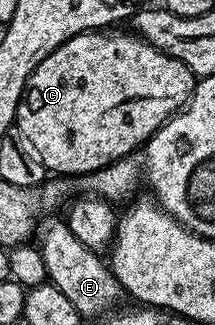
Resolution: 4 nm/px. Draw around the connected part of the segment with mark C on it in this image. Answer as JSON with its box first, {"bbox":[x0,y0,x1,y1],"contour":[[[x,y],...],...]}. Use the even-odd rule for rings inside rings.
{"bbox":[16,32,196,176],"contour":[[[87,32],[77,34],[74,38],[69,38],[63,46],[56,48],[45,58],[36,69],[30,73],[30,78],[26,82],[26,87],[22,93],[22,99],[18,105],[18,117],[16,119],[16,128],[32,140],[36,152],[40,152],[40,160],[44,160],[47,171],[56,173],[58,176],[81,176],[91,174],[94,170],[99,170],[105,166],[111,166],[114,162],[119,162],[122,158],[135,153],[139,148],[146,145],[147,140],[152,137],[165,122],[174,117],[190,98],[194,95],[196,85],[196,75],[185,66],[180,60],[160,52],[155,46],[149,46],[143,38],[138,37],[133,32],[127,34],[110,34],[114,32]]]}

